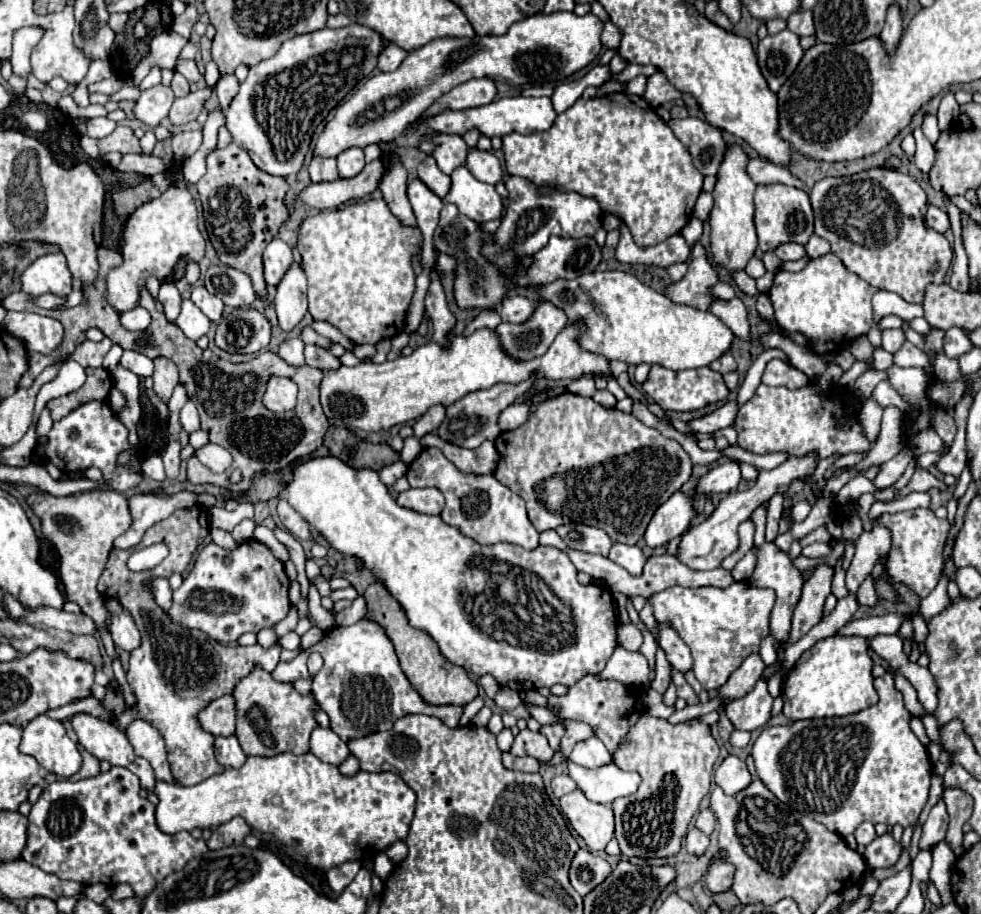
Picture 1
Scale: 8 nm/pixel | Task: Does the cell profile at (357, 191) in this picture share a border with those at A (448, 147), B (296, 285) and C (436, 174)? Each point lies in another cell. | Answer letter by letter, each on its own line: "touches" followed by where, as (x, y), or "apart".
A: apart
B: apart
C: apart

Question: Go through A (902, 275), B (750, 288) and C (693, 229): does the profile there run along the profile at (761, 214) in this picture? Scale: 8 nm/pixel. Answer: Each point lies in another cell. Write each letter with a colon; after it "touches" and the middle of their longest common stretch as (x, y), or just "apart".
A: touches (812, 212)
B: apart
C: apart

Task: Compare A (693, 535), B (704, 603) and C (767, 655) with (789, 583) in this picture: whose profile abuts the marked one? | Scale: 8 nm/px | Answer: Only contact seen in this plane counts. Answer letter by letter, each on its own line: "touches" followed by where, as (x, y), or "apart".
A: touches (755, 508)
B: touches (774, 603)
C: touches (774, 641)

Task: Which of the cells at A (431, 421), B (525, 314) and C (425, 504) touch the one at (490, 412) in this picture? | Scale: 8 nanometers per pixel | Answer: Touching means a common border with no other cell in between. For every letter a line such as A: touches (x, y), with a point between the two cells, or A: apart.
A: touches (443, 419)
B: apart
C: apart

